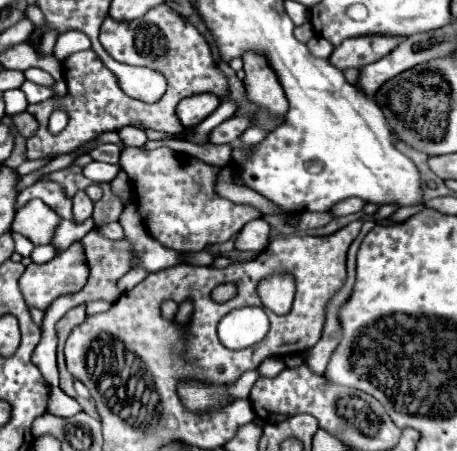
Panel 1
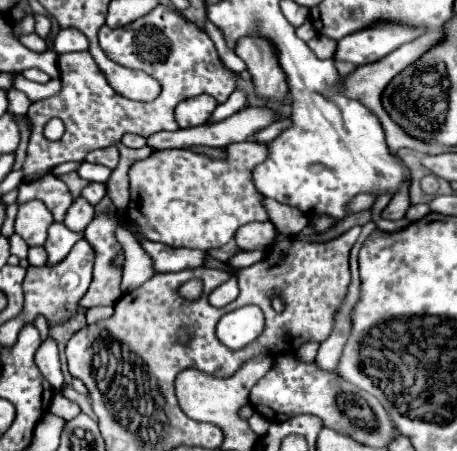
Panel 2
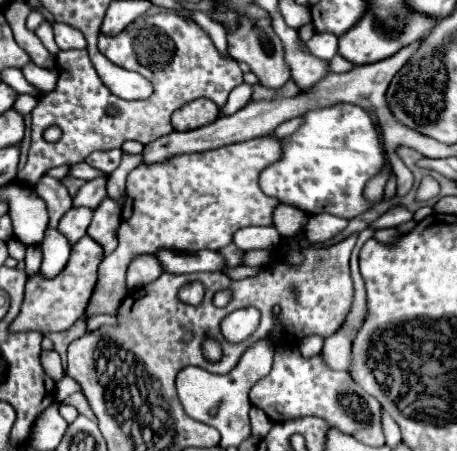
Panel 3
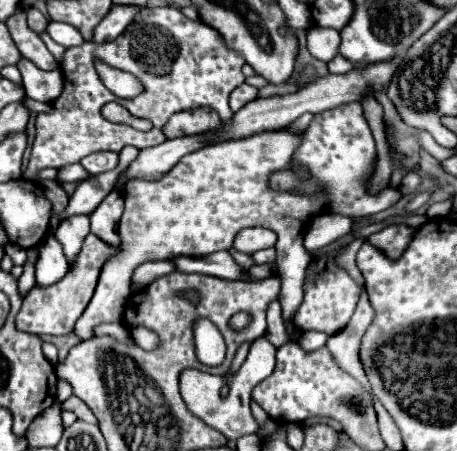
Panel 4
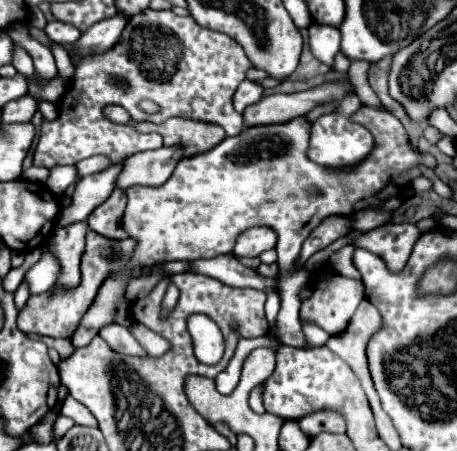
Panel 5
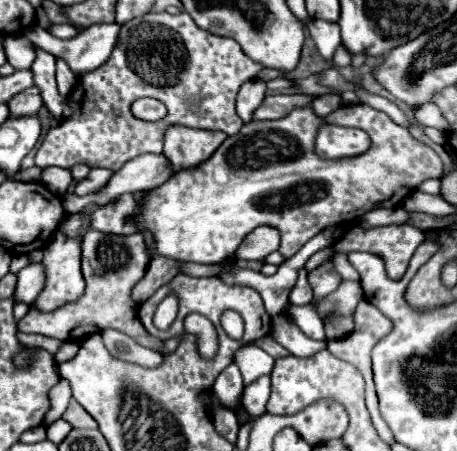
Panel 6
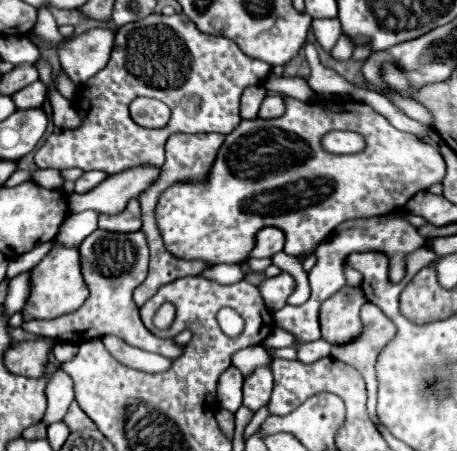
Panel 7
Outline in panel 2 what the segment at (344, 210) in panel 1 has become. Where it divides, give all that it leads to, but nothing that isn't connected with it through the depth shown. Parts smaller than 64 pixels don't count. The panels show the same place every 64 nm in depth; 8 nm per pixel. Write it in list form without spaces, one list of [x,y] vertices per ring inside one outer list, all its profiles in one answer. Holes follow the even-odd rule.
[[[358,194],[358,196],[350,202],[348,210],[350,210],[350,212],[370,210],[370,208],[372,208],[372,204],[374,204],[374,200],[376,200],[376,196],[374,196],[374,194]]]

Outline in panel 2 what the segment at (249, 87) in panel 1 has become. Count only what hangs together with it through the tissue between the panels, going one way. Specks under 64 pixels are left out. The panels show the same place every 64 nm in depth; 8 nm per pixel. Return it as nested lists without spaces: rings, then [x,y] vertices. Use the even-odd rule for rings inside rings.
[[[244,36],[238,40],[234,54],[246,62],[260,96],[284,100],[284,96],[288,94],[288,82],[284,70],[280,68],[280,62],[276,60],[276,48],[272,48],[268,40]]]

